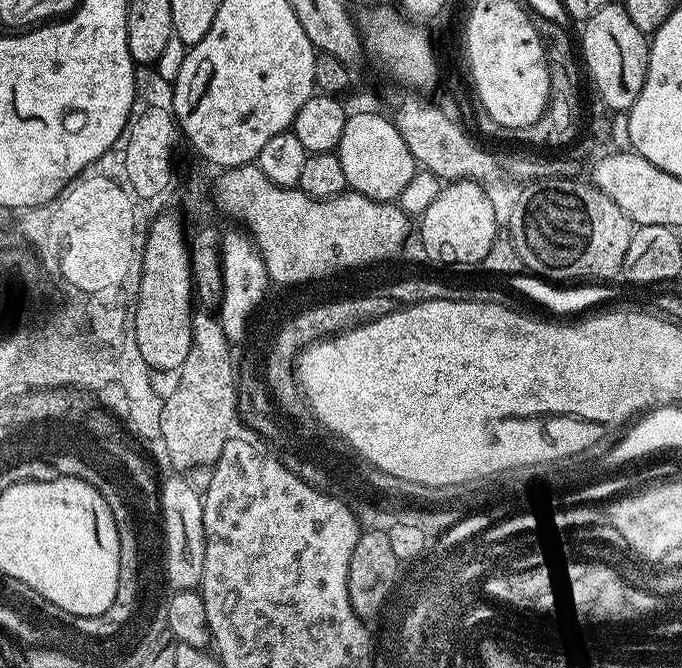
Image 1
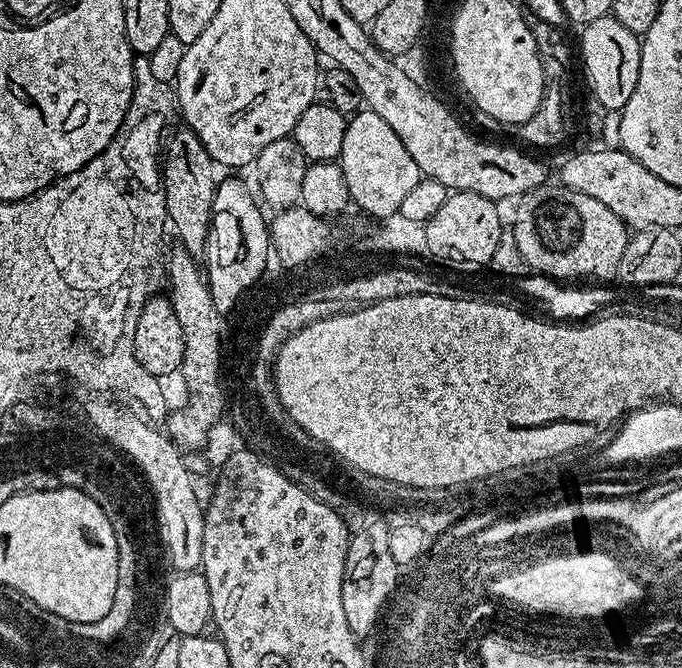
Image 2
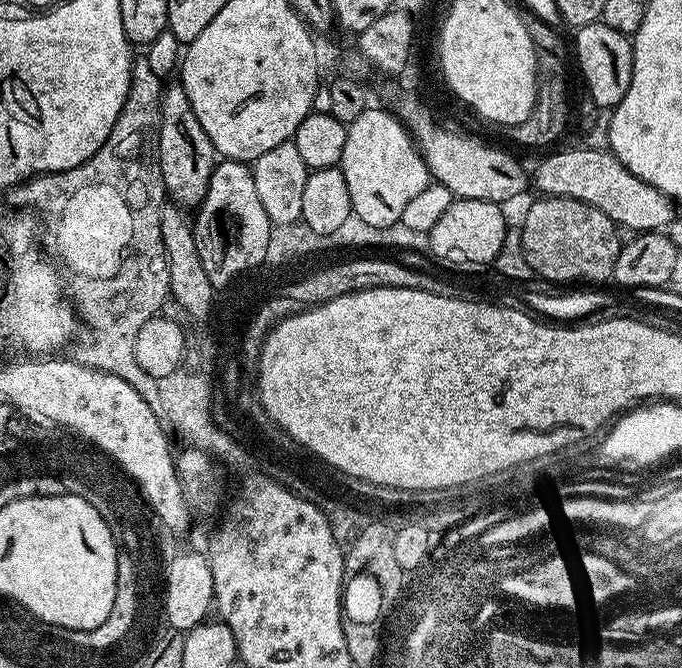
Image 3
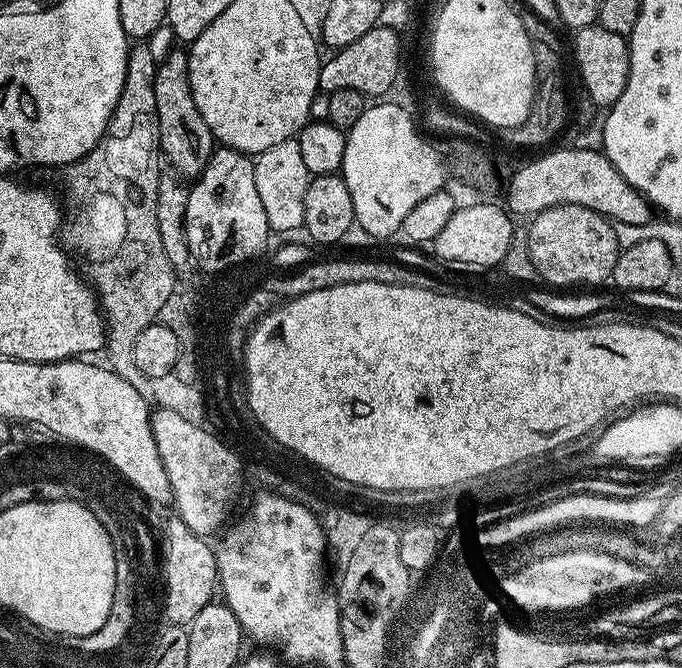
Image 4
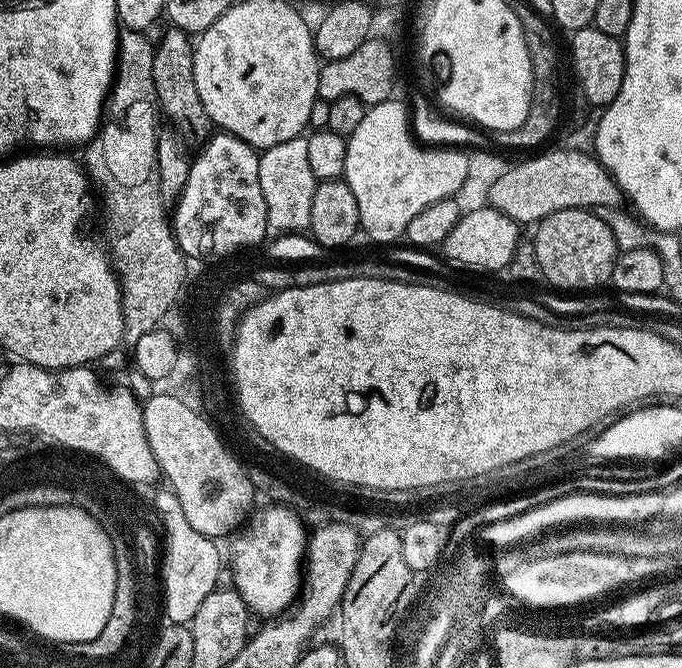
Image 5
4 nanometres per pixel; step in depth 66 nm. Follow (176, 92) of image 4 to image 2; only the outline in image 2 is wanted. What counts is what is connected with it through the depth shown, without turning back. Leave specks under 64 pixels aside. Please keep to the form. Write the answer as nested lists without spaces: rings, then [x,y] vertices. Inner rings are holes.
[[[187,126],[169,135],[166,140],[166,151],[162,156],[162,191],[164,205],[168,211],[168,220],[176,227],[179,247],[184,248],[190,255],[203,257],[208,241],[208,227],[212,221],[214,194],[218,183],[218,165],[206,154],[206,146],[198,142],[198,134]]]

